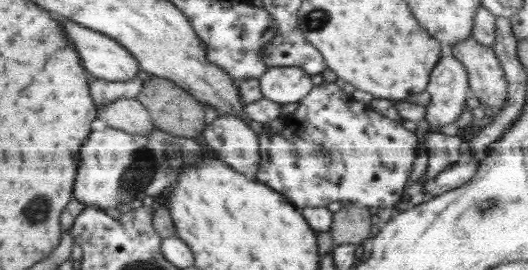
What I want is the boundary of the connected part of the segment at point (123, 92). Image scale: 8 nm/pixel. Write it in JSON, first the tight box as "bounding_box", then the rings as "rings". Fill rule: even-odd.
{"bounding_box":[90,77,143,108],"rings":[[[93,77],[90,80],[90,95],[96,108],[101,108],[105,104],[110,104],[119,98],[135,98],[142,91],[143,80],[136,77],[125,82],[110,82],[103,78]]]}

